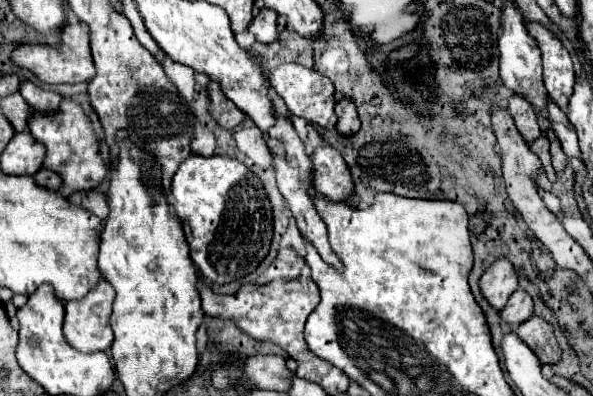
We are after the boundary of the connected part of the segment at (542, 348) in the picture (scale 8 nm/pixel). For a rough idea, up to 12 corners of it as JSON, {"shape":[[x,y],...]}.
{"shape":[[531,317],[515,333],[541,363],[557,363],[553,327]]}

